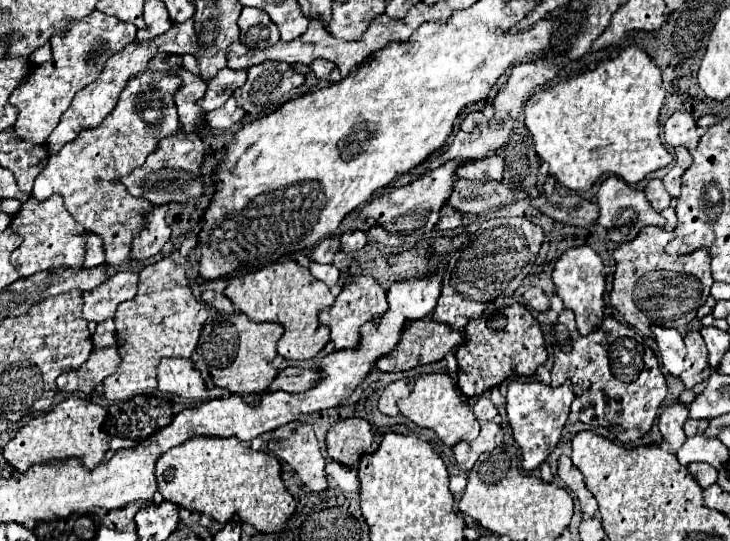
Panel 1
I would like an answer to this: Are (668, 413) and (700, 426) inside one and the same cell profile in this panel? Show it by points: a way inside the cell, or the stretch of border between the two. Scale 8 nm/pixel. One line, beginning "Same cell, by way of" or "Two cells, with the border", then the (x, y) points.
Two cells, with the border (687, 437), (686, 432), (684, 431), (684, 425), (689, 418)

